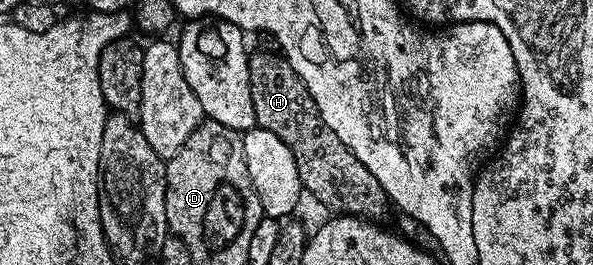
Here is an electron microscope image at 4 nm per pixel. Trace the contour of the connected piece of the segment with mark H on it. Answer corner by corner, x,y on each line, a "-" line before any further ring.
261,50
250,53
249,79
257,126
267,132
275,132
275,136
287,144
291,156
295,156
304,193
333,210
329,212
366,220
381,220
385,206
390,205
385,189
345,147
343,140
339,140
339,136
335,136
335,132
323,124
315,100
289,61
280,53
268,54

